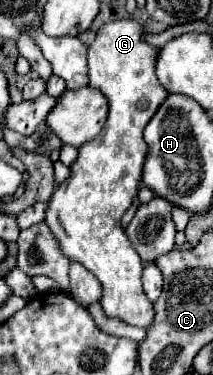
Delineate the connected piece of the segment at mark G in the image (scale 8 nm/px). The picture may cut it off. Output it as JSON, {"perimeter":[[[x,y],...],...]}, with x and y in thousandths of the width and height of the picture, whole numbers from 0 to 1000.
{"perimeter":[[[615,48],[521,53],[465,75],[455,101],[408,128],[418,229],[493,251],[493,261],[512,267],[512,309],[502,309],[493,341],[474,347],[474,363],[455,363],[446,373],[371,395],[371,421],[333,437],[333,469],[286,496],[268,496],[249,528],[230,533],[230,560],[211,576],[211,592],[230,597],[239,619],[268,629],[296,677],[333,699],[371,693],[474,752],[484,779],[474,779],[465,811],[484,832],[502,843],[540,843],[577,853],[587,864],[643,869],[643,875],[700,875],[718,864],[728,832],[718,832],[718,805],[690,800],[662,763],[671,693],[643,683],[615,645],[596,640],[587,613],[568,603],[568,576],[624,544],[624,528],[653,512],[671,427],[690,411],[671,341],[793,256],[793,245],[756,229],[728,197],[737,139],[746,128],[681,112],[681,75],[643,53],[615,53]]]}

